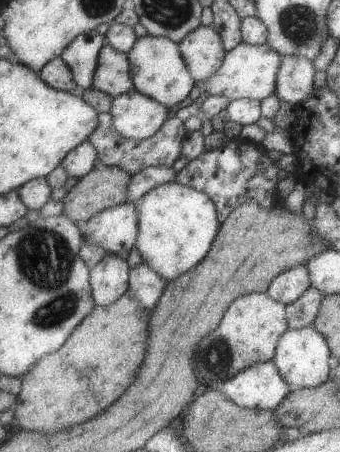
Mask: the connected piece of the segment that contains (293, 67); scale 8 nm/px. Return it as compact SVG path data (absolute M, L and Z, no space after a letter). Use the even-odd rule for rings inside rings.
M286 55L280 59L276 73L275 95L278 99L294 107L300 101L308 99L314 89L313 76L316 65L304 57Z

